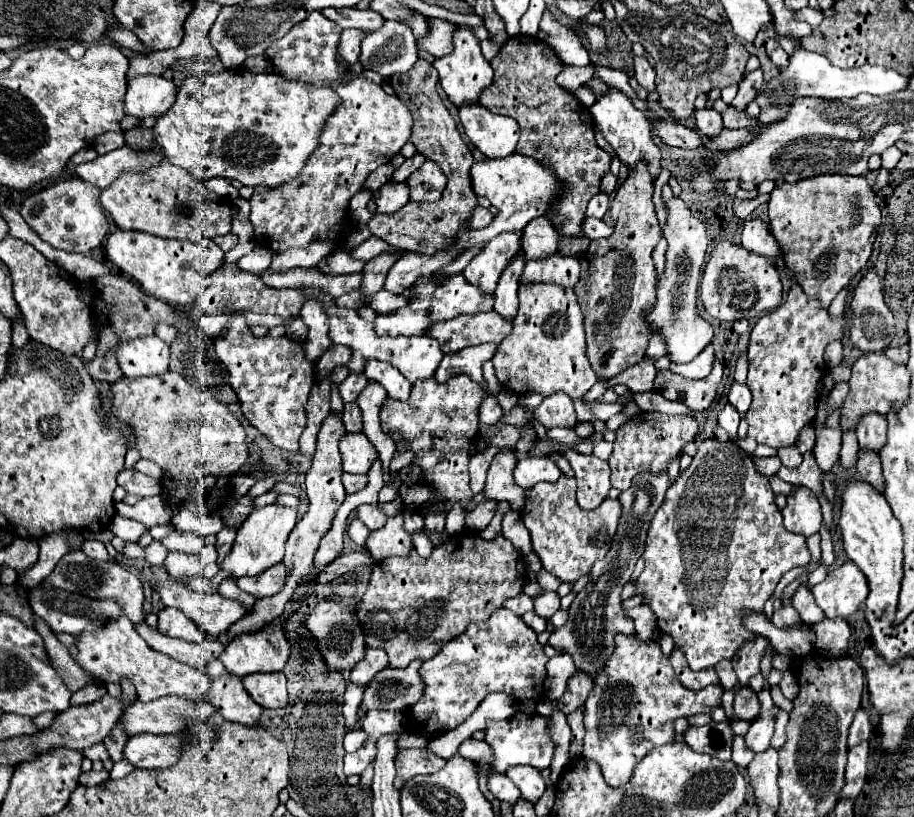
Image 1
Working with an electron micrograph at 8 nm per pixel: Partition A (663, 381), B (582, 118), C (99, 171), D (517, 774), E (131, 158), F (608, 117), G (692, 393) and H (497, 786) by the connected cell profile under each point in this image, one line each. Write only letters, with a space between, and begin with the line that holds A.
A G
B
C E
D
F
H

